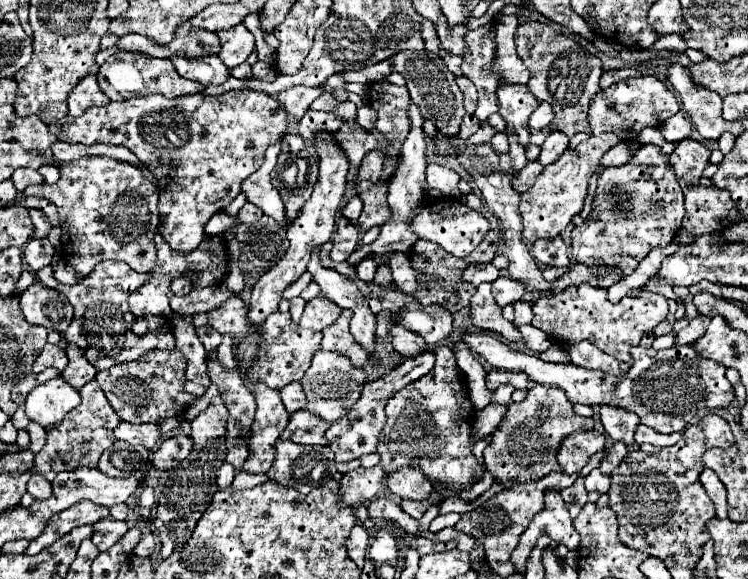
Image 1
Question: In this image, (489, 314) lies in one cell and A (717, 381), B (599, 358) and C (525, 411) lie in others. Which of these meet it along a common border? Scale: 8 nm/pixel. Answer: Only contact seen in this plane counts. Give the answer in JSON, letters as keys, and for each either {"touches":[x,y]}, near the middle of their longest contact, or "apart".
{"A":{"touches":[490,333]},"B":"apart","C":"apart"}

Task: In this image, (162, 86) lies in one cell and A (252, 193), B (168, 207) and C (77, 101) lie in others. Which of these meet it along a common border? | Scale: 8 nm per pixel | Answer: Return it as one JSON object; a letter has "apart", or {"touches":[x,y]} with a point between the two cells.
{"A":"apart","B":{"touches":[156,94]},"C":{"touches":[100,88]}}

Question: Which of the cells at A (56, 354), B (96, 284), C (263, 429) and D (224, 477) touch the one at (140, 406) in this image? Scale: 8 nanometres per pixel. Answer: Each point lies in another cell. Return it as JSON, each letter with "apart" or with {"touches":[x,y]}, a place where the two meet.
{"A":"apart","B":{"touches":[117,364]},"C":"apart","D":"apart"}

